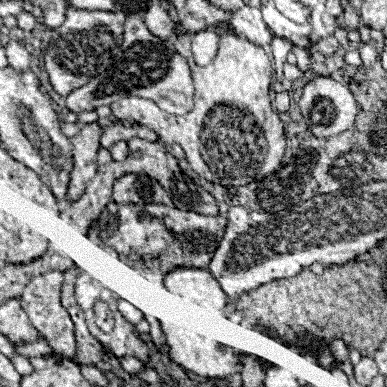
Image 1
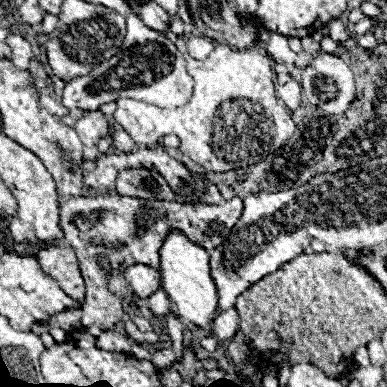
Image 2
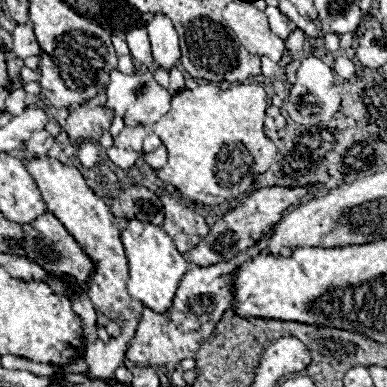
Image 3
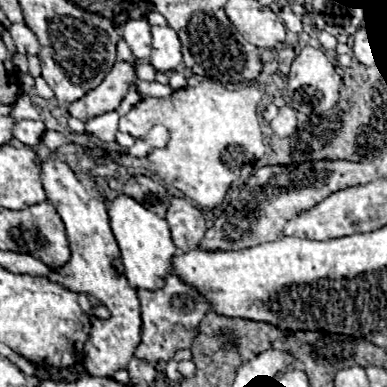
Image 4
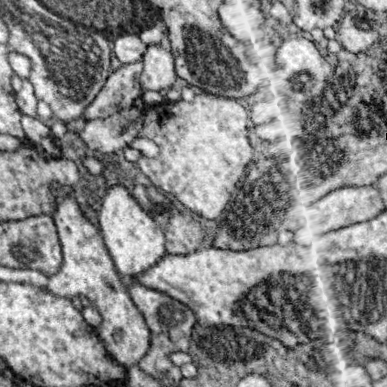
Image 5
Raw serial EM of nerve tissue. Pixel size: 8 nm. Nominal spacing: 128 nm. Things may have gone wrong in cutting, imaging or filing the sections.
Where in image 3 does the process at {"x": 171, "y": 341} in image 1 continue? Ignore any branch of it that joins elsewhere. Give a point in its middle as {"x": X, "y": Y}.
{"x": 156, "y": 268}

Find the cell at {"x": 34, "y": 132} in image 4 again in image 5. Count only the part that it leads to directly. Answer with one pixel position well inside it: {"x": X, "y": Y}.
{"x": 0, "y": 142}

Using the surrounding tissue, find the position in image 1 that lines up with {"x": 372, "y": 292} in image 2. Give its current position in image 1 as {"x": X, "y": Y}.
{"x": 366, "y": 308}

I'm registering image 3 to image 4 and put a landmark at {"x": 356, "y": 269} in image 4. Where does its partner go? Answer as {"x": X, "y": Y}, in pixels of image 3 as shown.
{"x": 359, "y": 273}

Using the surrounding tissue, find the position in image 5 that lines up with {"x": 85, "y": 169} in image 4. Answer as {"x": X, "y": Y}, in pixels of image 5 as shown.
{"x": 83, "y": 179}

